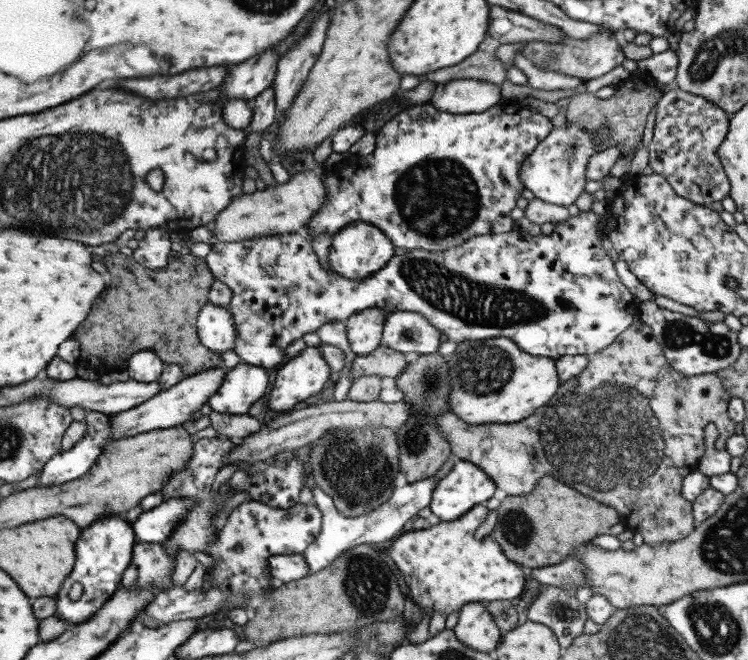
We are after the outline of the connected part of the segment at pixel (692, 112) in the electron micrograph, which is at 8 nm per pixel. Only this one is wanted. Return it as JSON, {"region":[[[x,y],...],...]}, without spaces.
{"region":[[[677,87],[663,93],[657,104],[654,138],[647,147],[650,168],[661,174],[678,196],[704,206],[721,202],[731,188],[717,150],[726,140],[732,114]]]}

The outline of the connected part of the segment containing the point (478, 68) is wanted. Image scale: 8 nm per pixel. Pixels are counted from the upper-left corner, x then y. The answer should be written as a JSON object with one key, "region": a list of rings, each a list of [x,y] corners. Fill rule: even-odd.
{"region":[[[478,50],[475,54],[460,62],[458,66],[450,68],[450,80],[468,78],[501,85],[507,80],[506,72],[507,69],[496,58],[495,52],[491,54]]]}

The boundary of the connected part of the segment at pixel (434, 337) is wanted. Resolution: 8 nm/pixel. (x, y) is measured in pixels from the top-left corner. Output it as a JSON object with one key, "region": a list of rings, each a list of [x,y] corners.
{"region":[[[417,310],[398,311],[387,315],[381,345],[401,353],[434,353],[441,344],[440,334]]]}

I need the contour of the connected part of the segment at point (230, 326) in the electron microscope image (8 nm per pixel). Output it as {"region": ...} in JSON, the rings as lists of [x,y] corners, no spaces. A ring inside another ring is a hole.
{"region":[[[206,303],[197,314],[197,333],[200,342],[217,355],[234,348],[236,325],[228,306]]]}

